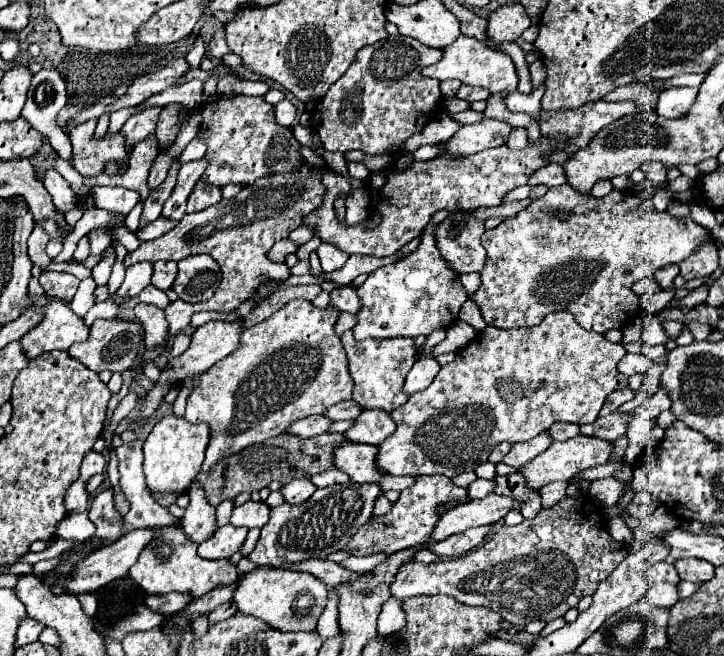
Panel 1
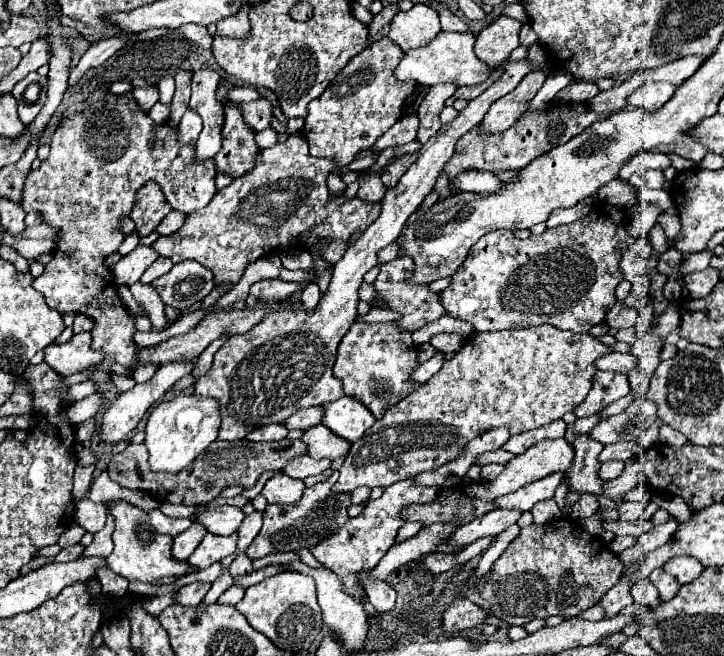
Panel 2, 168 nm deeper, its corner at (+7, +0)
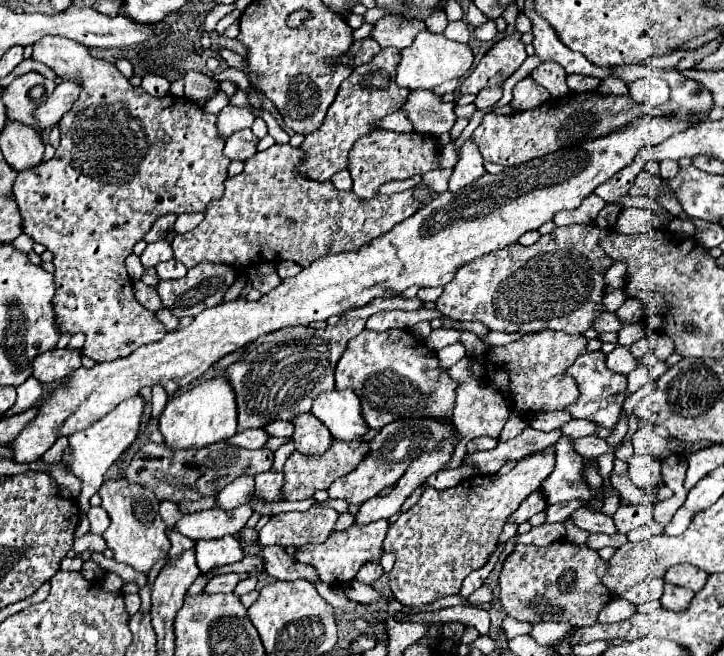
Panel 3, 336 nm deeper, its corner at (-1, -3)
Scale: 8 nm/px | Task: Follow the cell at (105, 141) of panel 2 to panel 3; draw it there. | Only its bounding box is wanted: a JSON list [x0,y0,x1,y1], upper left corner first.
[13,36,231,362]

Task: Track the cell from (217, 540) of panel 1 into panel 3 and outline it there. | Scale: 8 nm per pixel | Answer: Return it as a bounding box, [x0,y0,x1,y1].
[195,536,243,572]

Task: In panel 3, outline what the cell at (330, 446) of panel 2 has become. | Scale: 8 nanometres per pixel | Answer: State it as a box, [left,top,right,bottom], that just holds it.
[289,414,333,454]

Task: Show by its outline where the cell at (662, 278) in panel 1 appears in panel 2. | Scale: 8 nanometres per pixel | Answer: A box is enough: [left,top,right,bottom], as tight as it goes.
[657,249,681,275]

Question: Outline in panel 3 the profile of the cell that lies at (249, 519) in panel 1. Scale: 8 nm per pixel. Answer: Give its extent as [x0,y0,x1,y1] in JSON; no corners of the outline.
[173,504,253,541]

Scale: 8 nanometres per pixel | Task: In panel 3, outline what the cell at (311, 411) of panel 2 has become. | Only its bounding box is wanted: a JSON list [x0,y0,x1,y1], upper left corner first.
[263,420,293,438]

